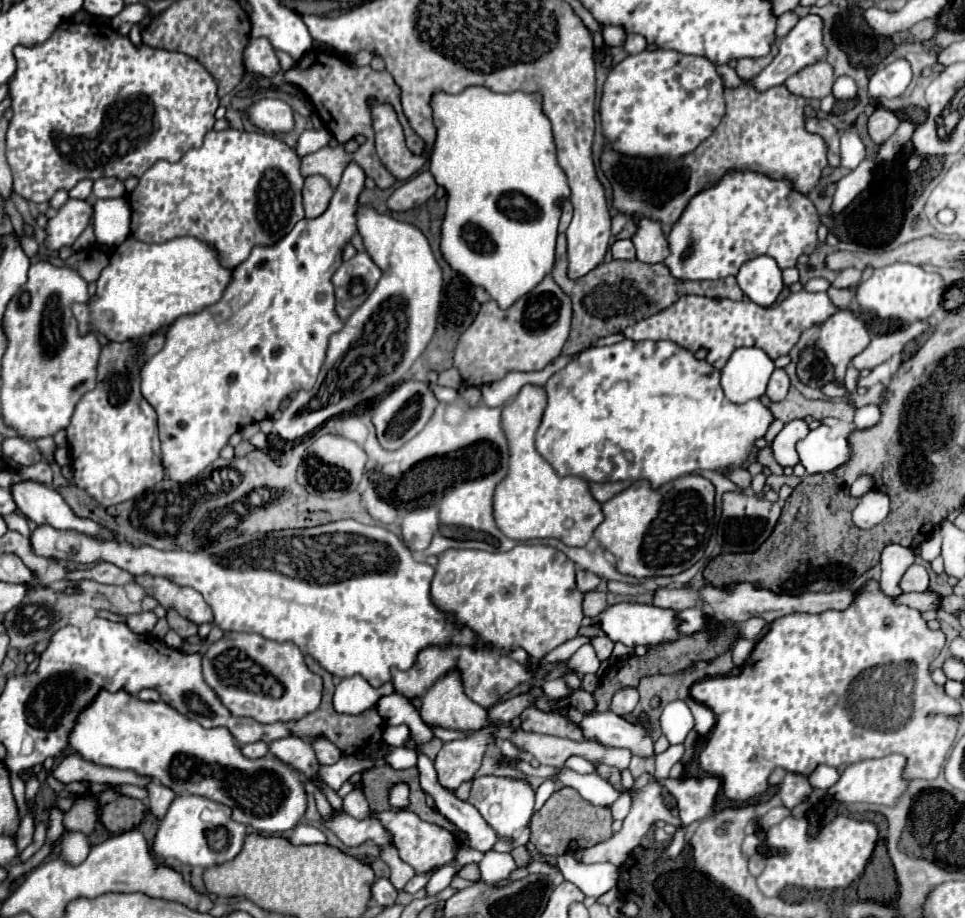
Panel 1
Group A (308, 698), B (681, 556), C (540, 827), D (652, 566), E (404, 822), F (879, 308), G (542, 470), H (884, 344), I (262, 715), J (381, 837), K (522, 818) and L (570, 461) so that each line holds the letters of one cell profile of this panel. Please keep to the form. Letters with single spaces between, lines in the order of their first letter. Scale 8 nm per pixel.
A I
B D
C
E
F
G
H
J
K
L

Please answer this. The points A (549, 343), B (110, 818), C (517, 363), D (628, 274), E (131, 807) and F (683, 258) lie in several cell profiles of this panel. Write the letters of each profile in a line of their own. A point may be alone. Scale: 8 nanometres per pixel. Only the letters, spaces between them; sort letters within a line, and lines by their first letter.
A C
B E
D
F

